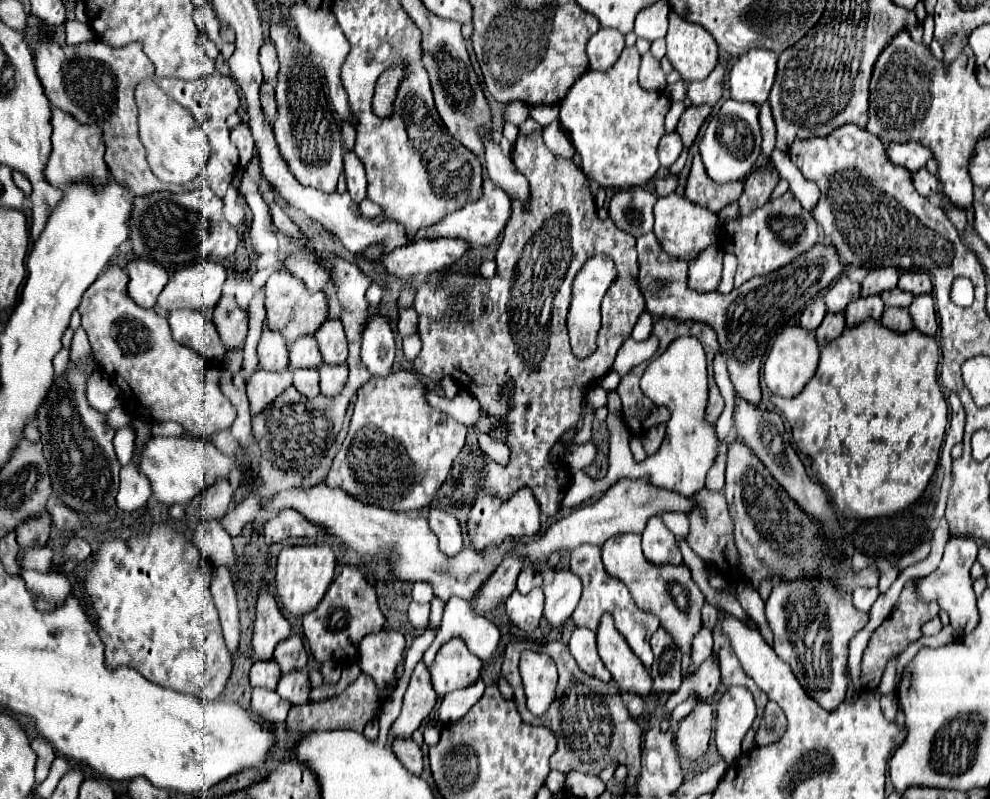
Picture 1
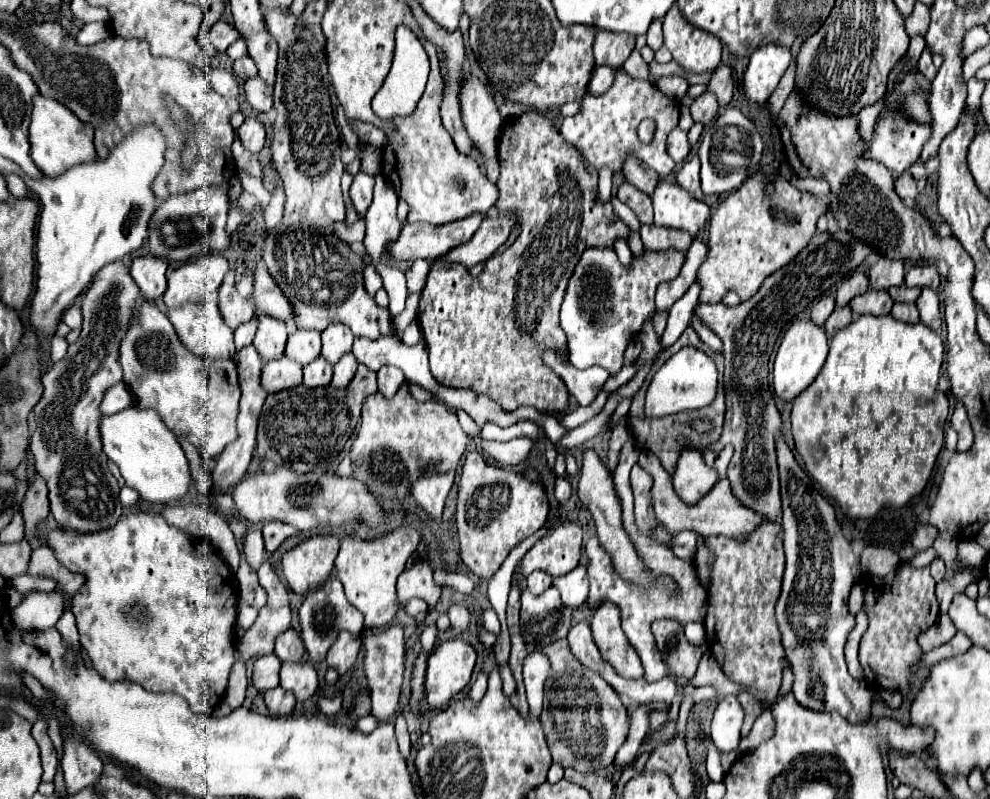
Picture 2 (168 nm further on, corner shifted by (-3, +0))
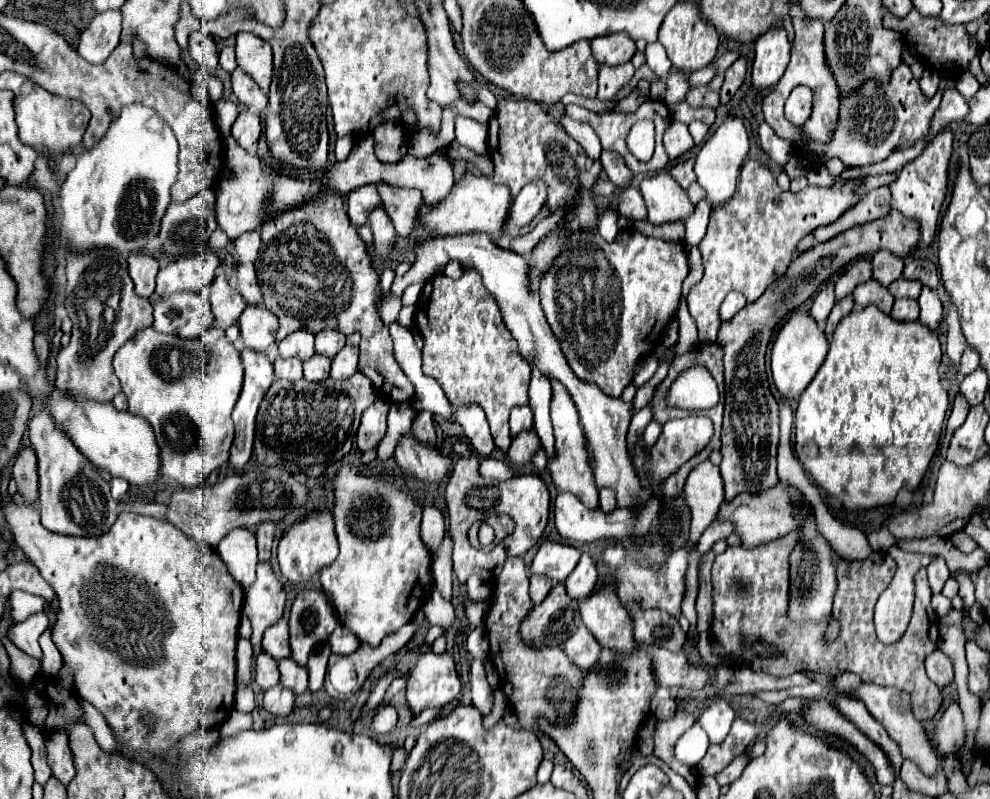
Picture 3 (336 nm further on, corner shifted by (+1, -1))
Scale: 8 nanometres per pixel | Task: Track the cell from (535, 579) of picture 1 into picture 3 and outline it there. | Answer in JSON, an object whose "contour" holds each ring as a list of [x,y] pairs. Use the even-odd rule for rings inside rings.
{"contour":[[[532,574],[530,576],[530,596],[532,596],[532,600],[536,604],[540,604],[544,600],[544,596],[548,596],[548,592],[552,590],[552,586],[554,586],[554,582],[550,578],[544,578],[540,574],[538,576]]]}

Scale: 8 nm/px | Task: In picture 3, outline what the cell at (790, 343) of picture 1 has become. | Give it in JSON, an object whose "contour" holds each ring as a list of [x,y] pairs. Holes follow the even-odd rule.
{"contour":[[[794,312],[780,328],[774,340],[774,346],[772,346],[770,370],[772,370],[772,378],[774,378],[778,392],[786,400],[798,400],[800,394],[806,390],[806,386],[816,376],[816,372],[820,370],[826,354],[828,354],[828,342],[826,342],[824,332],[818,328],[816,320],[810,314]]]}

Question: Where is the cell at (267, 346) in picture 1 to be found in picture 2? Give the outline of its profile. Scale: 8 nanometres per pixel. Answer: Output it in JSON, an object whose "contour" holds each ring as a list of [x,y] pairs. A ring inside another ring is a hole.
{"contour":[[[260,315],[254,347],[264,361],[274,361],[276,357],[282,357],[286,339],[288,339],[288,329],[284,321],[278,321],[268,315]]]}

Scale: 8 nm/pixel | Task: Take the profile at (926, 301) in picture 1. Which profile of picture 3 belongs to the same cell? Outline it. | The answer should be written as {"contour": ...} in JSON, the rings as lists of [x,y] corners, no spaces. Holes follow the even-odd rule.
{"contour":[[[924,286],[918,302],[920,302],[920,322],[924,326],[928,326],[930,330],[936,330],[940,320],[942,320],[942,302],[940,302],[940,298],[936,296],[934,290]]]}

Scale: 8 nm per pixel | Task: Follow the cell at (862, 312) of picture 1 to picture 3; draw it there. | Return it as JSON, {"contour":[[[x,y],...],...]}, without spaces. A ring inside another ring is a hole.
{"contour":[[[874,278],[856,286],[852,296],[854,296],[854,302],[858,308],[864,308],[868,304],[876,304],[886,314],[890,314],[892,304],[894,304],[892,294],[888,294],[888,290],[884,286],[880,286],[880,282],[876,282]]]}

